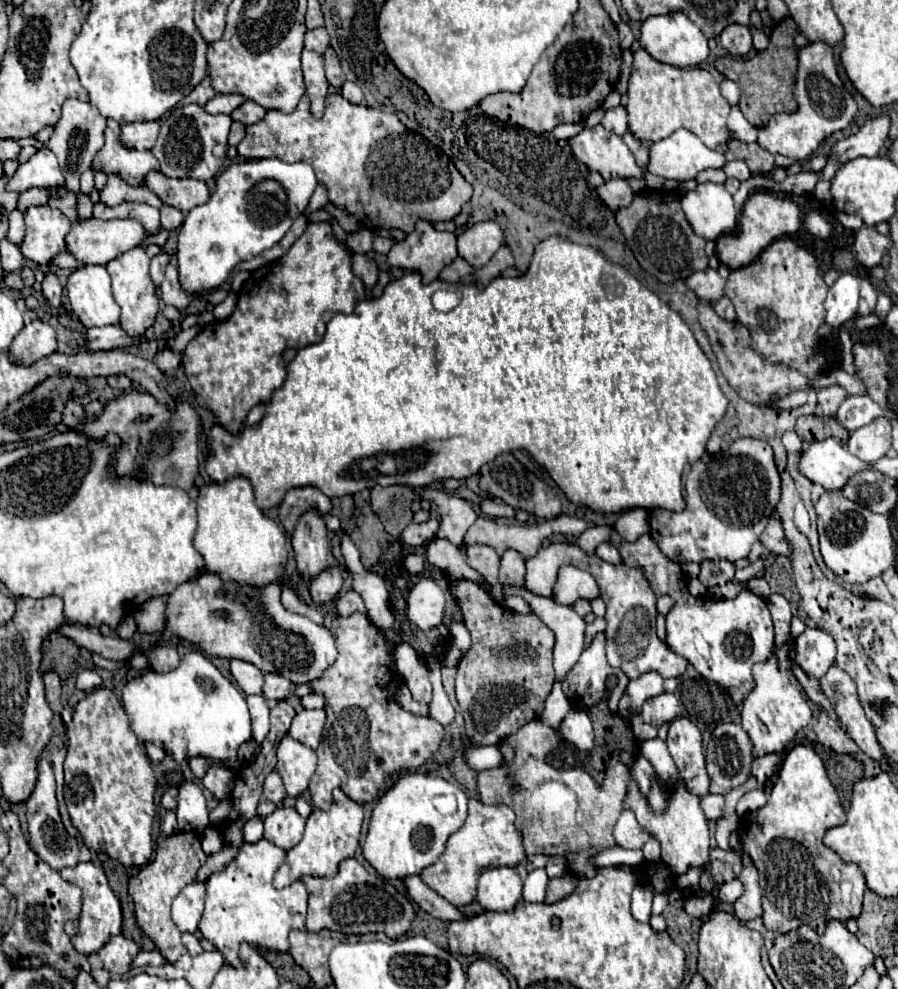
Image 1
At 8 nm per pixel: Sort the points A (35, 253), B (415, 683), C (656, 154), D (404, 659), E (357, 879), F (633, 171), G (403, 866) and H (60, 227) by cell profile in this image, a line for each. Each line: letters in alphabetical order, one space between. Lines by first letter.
A H
B D
C
E
F
G

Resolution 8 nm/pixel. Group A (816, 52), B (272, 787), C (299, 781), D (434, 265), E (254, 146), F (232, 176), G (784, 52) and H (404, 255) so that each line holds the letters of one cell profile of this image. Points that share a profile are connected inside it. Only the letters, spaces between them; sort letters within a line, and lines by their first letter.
A
B
C
D H
E
F
G

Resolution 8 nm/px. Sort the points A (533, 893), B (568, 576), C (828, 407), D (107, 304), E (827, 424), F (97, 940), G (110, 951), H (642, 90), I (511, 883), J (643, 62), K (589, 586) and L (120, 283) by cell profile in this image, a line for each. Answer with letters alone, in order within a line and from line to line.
A
B K
C
D
E
F
G
H J
I
L

